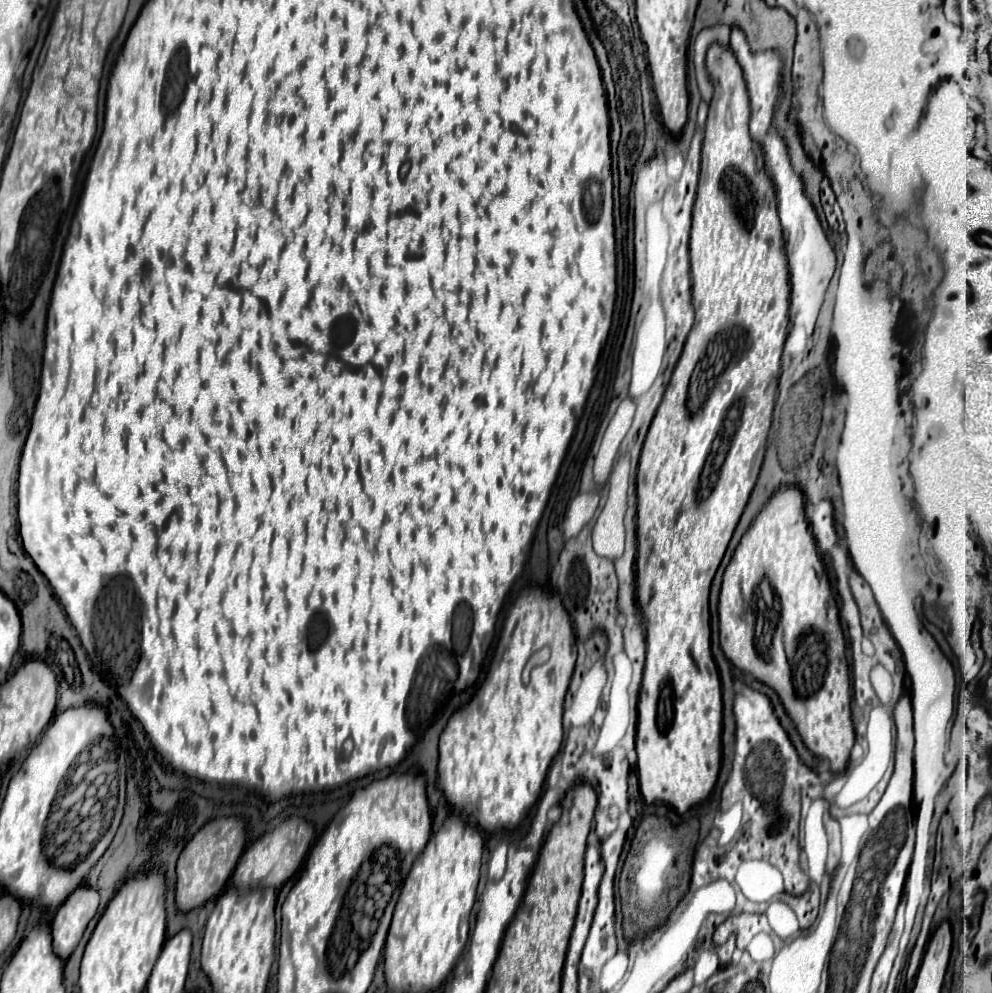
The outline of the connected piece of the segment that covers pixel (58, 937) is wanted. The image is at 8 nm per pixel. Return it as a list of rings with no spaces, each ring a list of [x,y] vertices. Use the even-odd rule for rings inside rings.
[[[81,886],[67,898],[63,908],[59,908],[51,924],[51,936],[53,936],[53,952],[61,960],[67,960],[73,954],[73,950],[77,948],[79,940],[85,934],[87,924],[97,912],[97,906],[99,894],[89,886]]]

